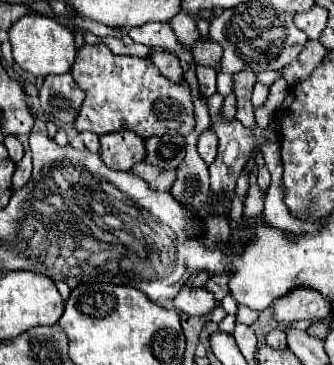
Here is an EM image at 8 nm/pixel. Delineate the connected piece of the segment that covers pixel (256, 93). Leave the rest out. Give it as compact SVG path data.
M255 83L255 87L253 87L253 97L251 97L251 103L253 103L253 107L261 107L263 103L265 103L265 99L267 99L267 87L265 85L261 85L261 83Z

